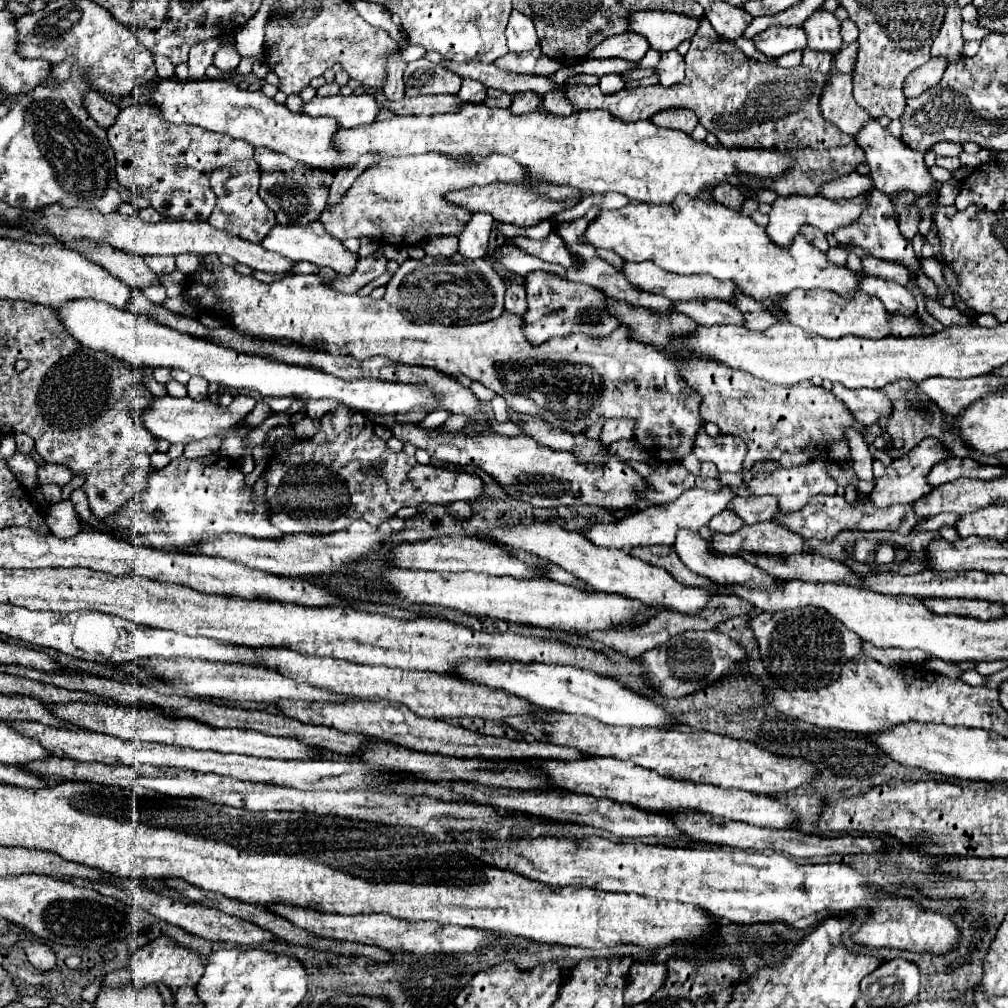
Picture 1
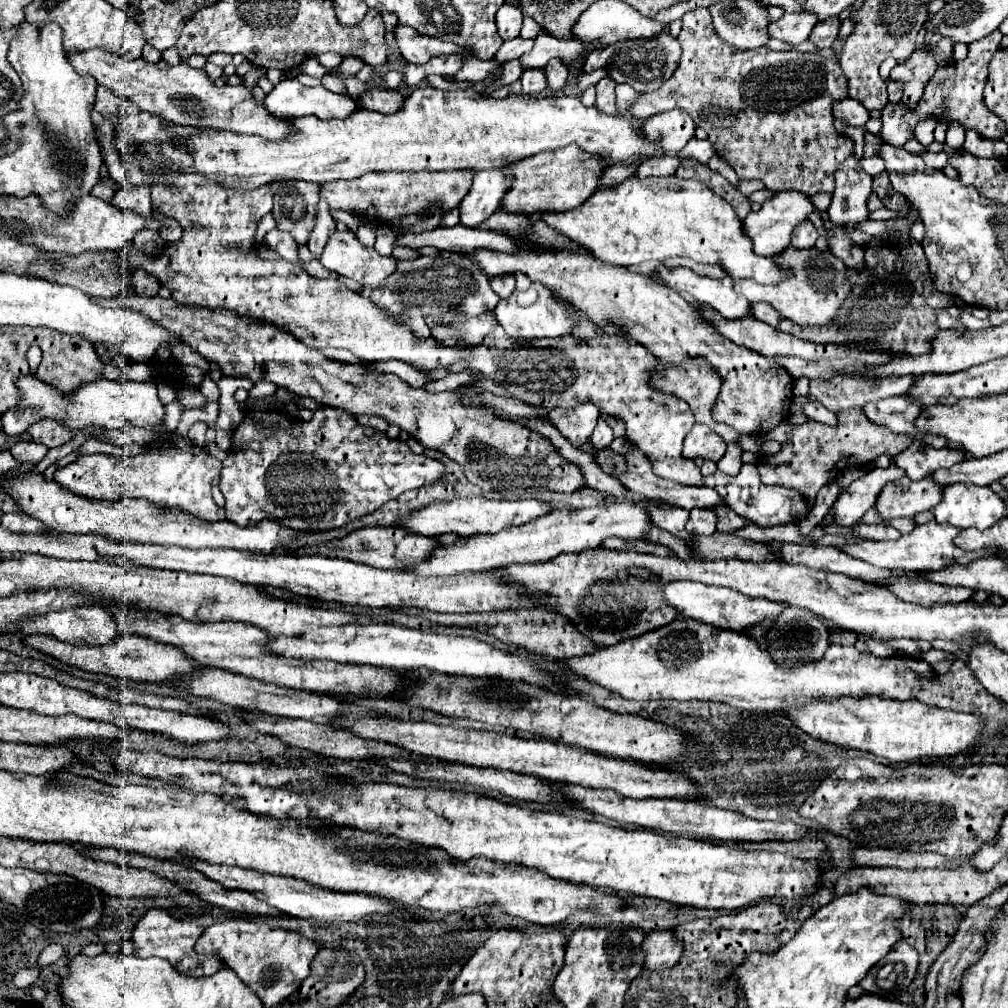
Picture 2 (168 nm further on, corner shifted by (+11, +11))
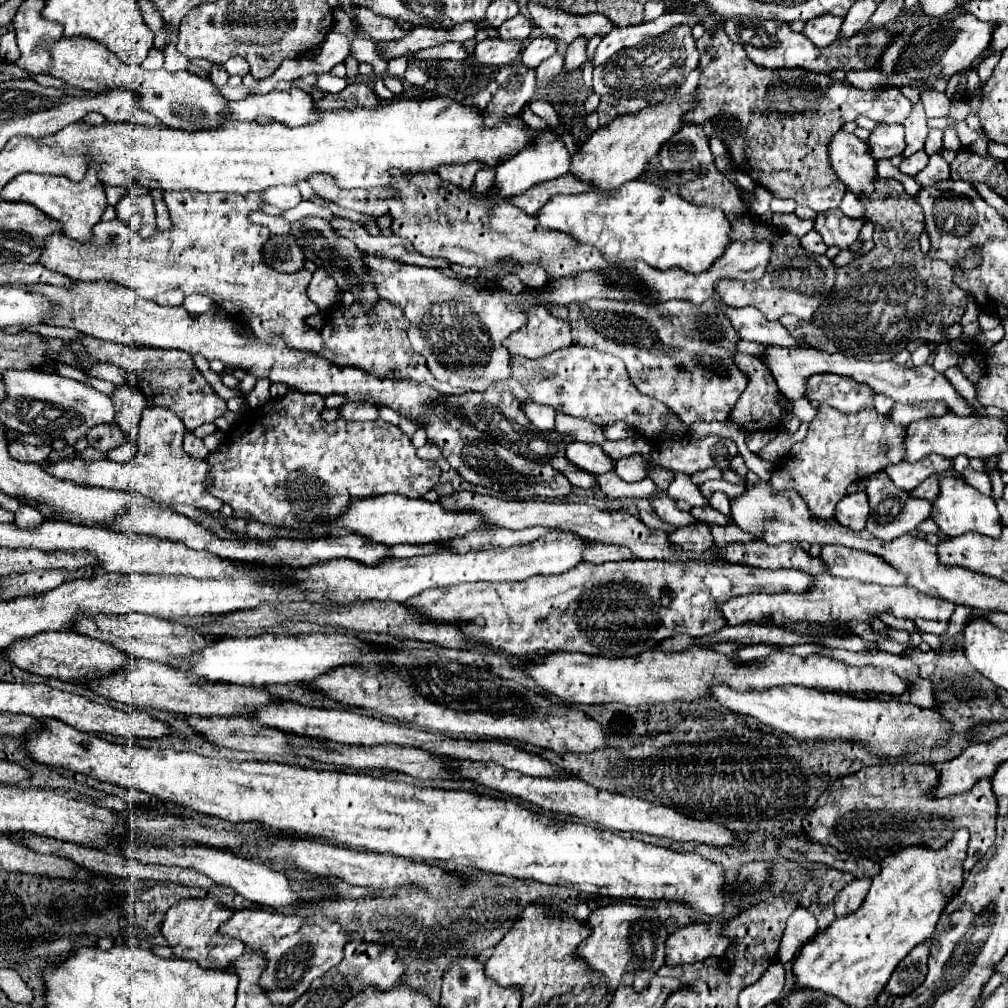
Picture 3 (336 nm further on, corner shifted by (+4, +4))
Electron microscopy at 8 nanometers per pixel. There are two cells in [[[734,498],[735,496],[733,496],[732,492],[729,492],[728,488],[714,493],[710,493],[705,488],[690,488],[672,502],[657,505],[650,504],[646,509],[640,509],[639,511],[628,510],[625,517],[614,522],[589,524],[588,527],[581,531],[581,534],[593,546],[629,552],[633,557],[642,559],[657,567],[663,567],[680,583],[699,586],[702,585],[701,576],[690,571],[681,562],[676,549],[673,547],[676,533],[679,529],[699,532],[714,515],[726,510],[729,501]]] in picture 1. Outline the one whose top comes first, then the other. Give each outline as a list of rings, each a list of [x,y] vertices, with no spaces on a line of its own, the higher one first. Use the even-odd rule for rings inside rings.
[[[690,488],[672,502],[650,504],[646,509],[639,511],[628,510],[625,517],[614,522],[589,524],[581,531],[581,534],[593,546],[614,548],[625,552],[629,552],[635,547],[674,546],[676,533],[679,529],[699,532],[714,515],[726,510],[729,501],[734,498],[735,496],[729,492],[728,488],[714,493],[710,493],[705,488]]]
[[[673,546],[635,547],[629,551],[633,557],[642,559],[657,567],[663,567],[676,581],[689,586],[699,586],[701,576],[693,573],[681,562]]]

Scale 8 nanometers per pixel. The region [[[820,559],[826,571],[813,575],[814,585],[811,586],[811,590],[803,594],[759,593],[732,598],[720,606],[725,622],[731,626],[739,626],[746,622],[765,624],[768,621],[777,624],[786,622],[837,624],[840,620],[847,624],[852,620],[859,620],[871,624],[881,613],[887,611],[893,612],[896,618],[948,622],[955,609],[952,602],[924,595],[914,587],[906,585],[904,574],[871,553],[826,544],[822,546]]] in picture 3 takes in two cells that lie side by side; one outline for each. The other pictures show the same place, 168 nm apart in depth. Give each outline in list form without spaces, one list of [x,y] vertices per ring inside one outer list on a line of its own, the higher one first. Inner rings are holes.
[[[826,544],[822,546],[820,559],[827,573],[832,576],[880,586],[900,587],[906,584],[904,574],[871,553]]]
[[[827,571],[813,575],[813,580],[814,585],[811,586],[811,590],[803,594],[791,592],[759,593],[732,598],[721,604],[721,615],[724,616],[725,622],[731,626],[739,626],[739,624],[746,622],[765,624],[768,621],[777,624],[786,622],[837,624],[837,621],[840,620],[847,624],[852,620],[859,620],[871,624],[881,613],[887,611],[893,612],[896,618],[911,620],[921,618],[948,622],[955,609],[952,602],[924,595],[906,584],[900,587],[866,584],[852,578],[832,576]]]

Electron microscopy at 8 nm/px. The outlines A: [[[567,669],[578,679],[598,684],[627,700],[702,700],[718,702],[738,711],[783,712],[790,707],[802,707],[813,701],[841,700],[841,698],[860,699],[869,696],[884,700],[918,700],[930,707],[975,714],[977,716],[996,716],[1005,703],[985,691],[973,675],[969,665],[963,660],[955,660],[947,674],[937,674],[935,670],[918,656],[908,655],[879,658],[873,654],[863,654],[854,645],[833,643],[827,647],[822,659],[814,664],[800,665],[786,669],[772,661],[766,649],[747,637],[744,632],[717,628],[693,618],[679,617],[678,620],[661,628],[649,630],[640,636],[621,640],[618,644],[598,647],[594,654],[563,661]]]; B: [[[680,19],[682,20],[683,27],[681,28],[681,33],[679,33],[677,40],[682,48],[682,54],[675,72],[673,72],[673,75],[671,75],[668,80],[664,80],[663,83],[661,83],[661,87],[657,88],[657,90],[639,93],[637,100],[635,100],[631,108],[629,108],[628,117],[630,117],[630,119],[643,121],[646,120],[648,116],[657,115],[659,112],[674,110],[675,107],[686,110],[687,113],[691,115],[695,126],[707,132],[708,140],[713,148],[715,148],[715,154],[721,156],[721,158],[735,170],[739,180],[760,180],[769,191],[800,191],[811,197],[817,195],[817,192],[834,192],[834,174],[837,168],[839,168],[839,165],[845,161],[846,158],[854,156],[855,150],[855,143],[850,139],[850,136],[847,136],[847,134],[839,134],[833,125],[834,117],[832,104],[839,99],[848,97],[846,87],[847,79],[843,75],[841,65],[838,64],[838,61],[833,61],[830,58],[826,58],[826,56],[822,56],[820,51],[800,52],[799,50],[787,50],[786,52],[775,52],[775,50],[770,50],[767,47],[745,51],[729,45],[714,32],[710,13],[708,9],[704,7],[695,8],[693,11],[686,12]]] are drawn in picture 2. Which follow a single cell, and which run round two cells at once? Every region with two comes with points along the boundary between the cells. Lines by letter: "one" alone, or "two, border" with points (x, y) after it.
A: one
B: one

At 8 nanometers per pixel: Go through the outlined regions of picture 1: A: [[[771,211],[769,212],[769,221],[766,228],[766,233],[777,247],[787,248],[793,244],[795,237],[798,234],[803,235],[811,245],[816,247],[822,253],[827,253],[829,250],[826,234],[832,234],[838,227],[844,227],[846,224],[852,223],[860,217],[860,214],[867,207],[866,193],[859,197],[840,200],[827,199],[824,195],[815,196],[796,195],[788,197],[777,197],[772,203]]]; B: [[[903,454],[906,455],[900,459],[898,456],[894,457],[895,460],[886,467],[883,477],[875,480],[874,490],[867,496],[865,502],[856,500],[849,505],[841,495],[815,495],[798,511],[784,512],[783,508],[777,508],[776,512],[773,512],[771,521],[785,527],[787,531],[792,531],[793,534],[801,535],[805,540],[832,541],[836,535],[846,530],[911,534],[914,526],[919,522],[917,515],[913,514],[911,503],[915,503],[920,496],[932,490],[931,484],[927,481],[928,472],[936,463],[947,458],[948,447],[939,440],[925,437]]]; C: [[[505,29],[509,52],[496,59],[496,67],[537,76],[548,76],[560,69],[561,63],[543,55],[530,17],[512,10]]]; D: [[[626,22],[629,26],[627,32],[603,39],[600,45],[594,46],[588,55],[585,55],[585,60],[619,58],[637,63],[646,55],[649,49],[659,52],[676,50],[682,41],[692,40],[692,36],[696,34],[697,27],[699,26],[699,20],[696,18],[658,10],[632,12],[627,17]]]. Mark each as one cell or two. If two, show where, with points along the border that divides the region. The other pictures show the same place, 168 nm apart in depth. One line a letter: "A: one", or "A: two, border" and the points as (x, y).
A: two, border (799, 233), (805, 225), (810, 225), (820, 229), (825, 234)
B: two, border (867, 496), (869, 501), (877, 507), (897, 505), (899, 503), (910, 504)
C: two, border (538, 48), (516, 53), (509, 52)
D: two, border (628, 31), (639, 34), (650, 48)

